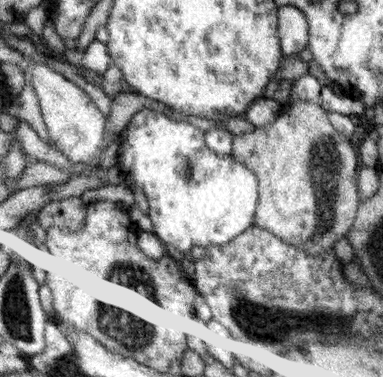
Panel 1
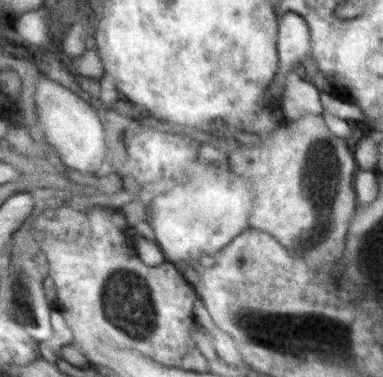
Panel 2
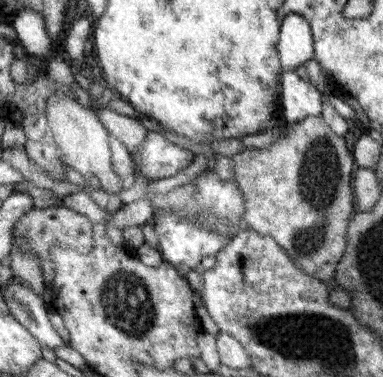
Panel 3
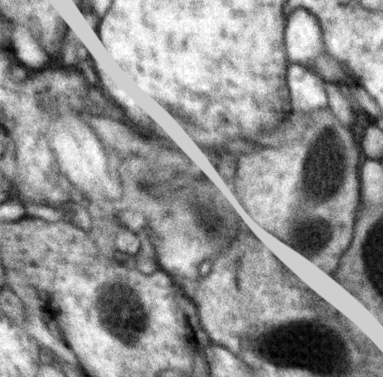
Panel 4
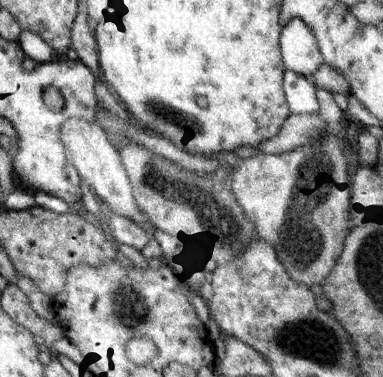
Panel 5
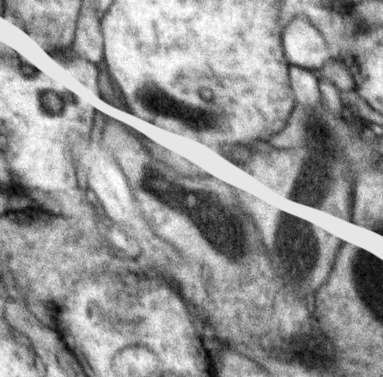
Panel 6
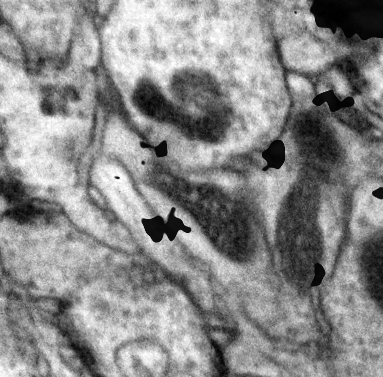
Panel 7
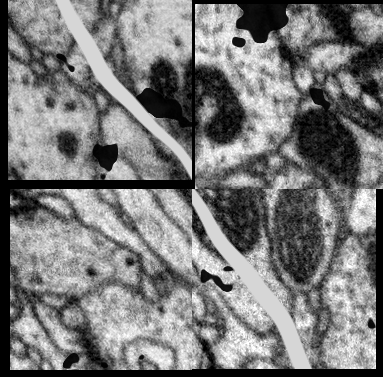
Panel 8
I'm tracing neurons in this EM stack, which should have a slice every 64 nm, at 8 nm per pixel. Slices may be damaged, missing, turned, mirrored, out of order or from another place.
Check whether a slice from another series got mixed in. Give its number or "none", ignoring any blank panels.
none

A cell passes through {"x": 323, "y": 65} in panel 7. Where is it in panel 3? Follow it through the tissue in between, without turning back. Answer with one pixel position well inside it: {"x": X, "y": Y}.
{"x": 296, "y": 47}

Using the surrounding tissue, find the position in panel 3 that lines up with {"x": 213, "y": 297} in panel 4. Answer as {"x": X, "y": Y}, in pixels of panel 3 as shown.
{"x": 220, "y": 290}

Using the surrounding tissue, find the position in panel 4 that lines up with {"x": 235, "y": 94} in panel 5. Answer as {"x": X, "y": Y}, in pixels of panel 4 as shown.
{"x": 238, "y": 91}

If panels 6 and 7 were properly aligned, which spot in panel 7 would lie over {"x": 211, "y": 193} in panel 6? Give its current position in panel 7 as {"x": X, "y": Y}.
{"x": 214, "y": 188}

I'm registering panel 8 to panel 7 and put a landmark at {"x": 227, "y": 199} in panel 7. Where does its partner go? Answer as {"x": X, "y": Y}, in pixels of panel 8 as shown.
{"x": 224, "y": 189}

